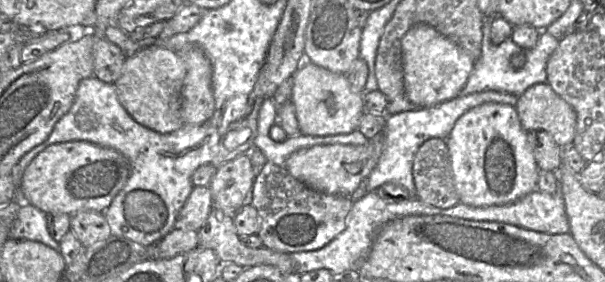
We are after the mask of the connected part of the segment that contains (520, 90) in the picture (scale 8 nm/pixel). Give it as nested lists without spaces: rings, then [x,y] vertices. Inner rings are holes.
[[[487,16],[483,19],[481,55],[474,62],[473,71],[471,72],[466,84],[461,89],[459,96],[494,90],[498,92],[510,93],[520,97],[529,87],[533,86],[534,84],[547,82],[547,61],[558,46],[559,40],[543,29],[540,31],[538,42],[533,48],[522,49],[513,42],[511,37],[506,38],[498,45],[495,45],[492,43],[490,33],[493,21],[496,17],[501,16]],[[521,52],[525,54],[526,62],[521,68],[515,68],[511,64],[511,57]]]

